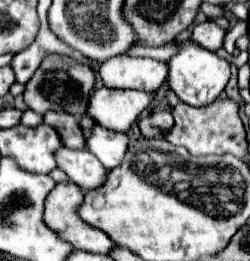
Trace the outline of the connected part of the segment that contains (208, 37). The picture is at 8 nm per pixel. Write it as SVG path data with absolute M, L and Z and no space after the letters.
M213 21L195 25L193 33L191 33L191 39L209 51L217 51L223 45L223 37L225 37L225 29L221 29Z

